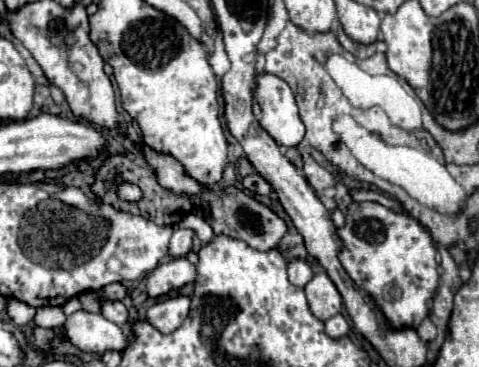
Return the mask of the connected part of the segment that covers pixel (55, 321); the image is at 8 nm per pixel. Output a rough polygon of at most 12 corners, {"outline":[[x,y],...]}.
{"outline":[[60,306],[38,308],[34,322],[42,328],[60,328],[66,314]]}

